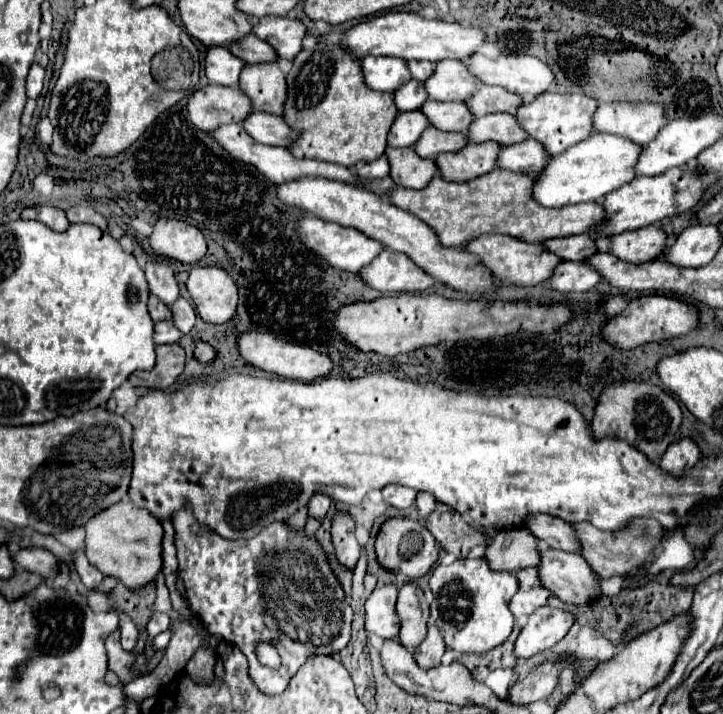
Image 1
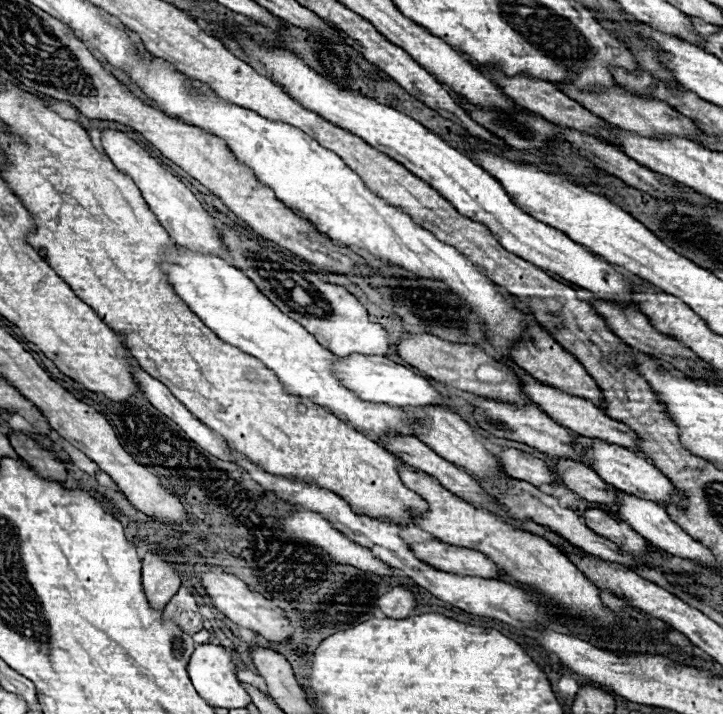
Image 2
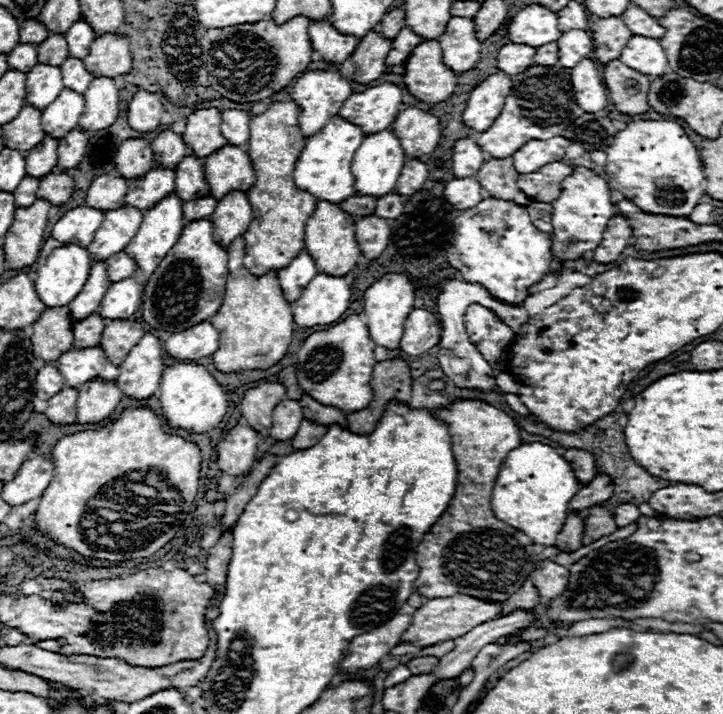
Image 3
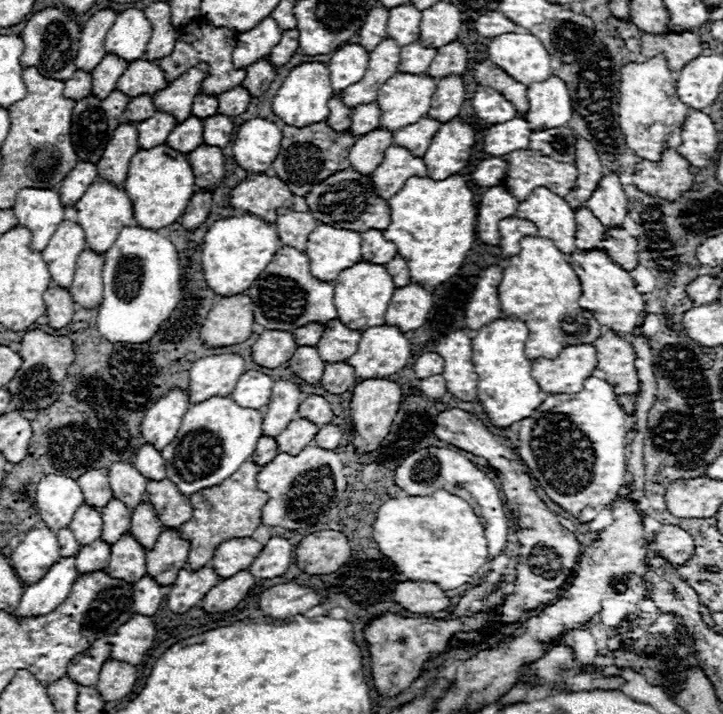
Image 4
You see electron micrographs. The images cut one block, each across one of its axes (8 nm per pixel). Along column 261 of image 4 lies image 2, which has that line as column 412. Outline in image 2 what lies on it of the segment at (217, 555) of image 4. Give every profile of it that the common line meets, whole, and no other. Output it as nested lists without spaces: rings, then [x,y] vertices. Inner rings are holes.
[[[440,540],[410,544],[410,550],[418,554],[422,562],[450,574],[480,576],[480,578],[496,578],[500,574],[496,564],[478,550],[444,544]]]

